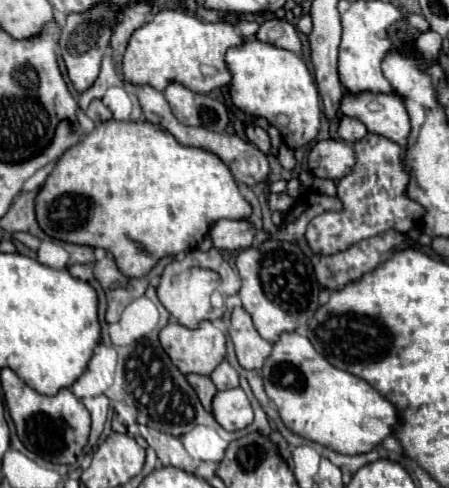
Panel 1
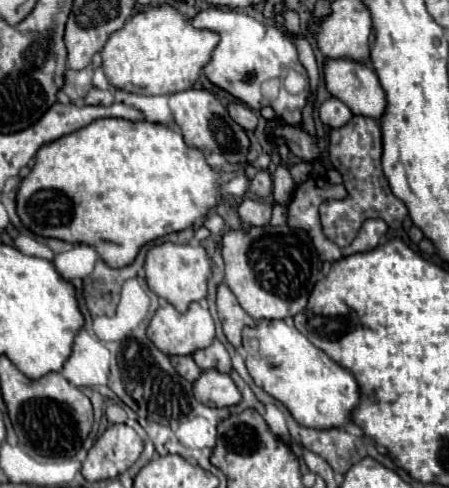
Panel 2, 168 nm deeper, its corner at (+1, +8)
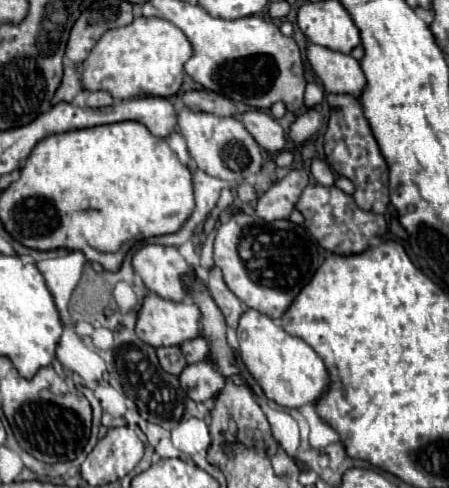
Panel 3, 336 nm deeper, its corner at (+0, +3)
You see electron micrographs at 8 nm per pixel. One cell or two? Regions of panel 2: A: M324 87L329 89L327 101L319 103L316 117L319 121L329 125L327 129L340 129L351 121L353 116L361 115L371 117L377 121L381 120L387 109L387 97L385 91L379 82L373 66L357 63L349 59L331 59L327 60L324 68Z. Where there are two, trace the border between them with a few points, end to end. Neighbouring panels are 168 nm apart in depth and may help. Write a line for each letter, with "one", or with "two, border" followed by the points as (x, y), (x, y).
A: two, border (329, 96), (332, 95), (338, 98), (353, 115)

